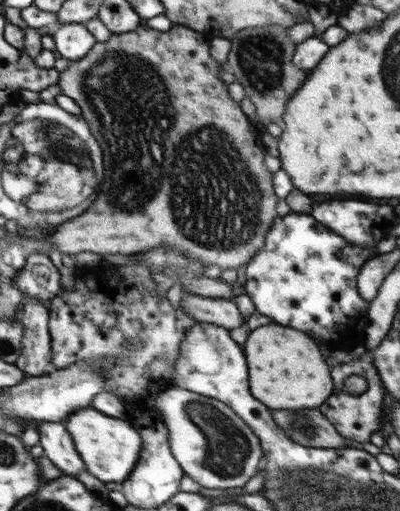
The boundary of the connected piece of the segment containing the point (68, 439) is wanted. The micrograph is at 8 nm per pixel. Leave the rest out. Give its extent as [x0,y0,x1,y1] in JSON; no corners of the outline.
[38,422,86,476]

